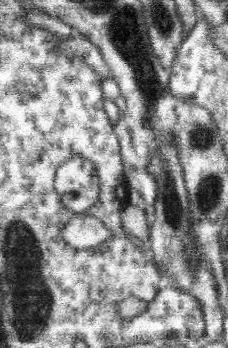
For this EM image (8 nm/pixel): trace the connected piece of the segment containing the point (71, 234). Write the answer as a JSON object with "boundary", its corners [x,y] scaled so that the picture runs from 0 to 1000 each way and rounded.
{"boundary":[[[338,615],[272,655],[276,690],[338,718],[408,713],[478,690],[496,670],[425,626]]]}

